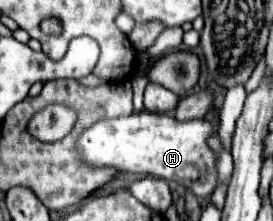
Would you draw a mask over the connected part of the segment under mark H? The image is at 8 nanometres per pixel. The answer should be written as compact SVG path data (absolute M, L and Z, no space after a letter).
M140 111L128 117L104 119L86 129L78 139L78 151L82 159L92 167L116 167L124 173L144 173L158 179L174 181L196 197L210 195L216 181L216 153L208 149L208 133L212 133L212 121L206 117L196 121L176 121L164 113Z

